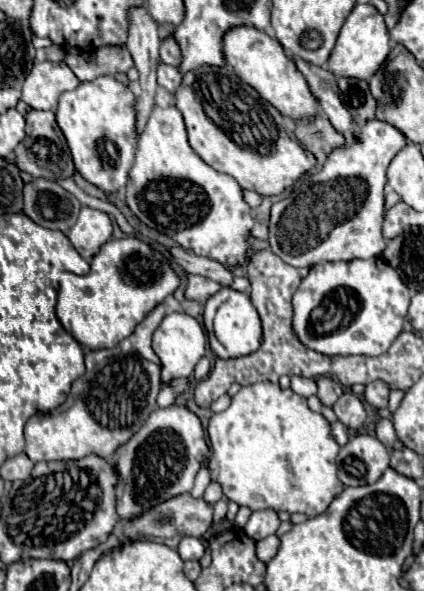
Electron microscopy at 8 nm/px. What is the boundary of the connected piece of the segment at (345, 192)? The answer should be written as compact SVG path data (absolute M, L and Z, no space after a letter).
M368 120L368 124L360 130L360 138L348 142L344 148L336 148L320 172L306 174L294 186L294 190L280 202L272 206L270 218L270 248L276 256L280 256L290 266L310 268L328 260L354 260L354 258L374 258L380 256L386 248L386 240L382 236L382 220L384 220L384 184L386 170L392 158L408 144L406 136L388 122Z

